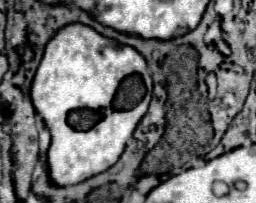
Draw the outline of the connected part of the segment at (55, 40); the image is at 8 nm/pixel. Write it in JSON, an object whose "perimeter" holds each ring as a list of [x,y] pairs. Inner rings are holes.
{"perimeter":[[[68,25],[48,41],[40,67],[30,87],[30,99],[36,115],[44,121],[50,135],[46,151],[48,179],[52,185],[70,187],[82,183],[106,169],[110,169],[124,151],[126,141],[132,137],[136,125],[148,111],[152,97],[152,77],[144,57],[136,49],[118,45],[112,39],[102,37],[92,27]],[[128,75],[140,75],[146,87],[144,99],[130,111],[112,109],[114,93]],[[88,113],[100,113],[100,119],[88,123]]]}

